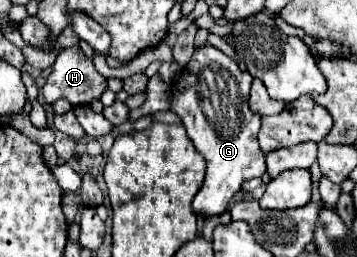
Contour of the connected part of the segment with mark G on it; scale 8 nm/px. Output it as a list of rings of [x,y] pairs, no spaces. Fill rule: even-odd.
[[[203,44],[195,48],[189,64],[185,66],[185,72],[181,72],[175,88],[171,90],[171,110],[181,118],[195,148],[207,160],[205,182],[193,200],[195,214],[203,214],[203,218],[225,214],[229,202],[241,190],[241,184],[249,178],[265,174],[265,154],[257,142],[261,118],[257,114],[251,114],[247,104],[251,80],[251,74],[243,72],[233,58],[225,56],[211,44]],[[205,68],[213,70],[215,82],[211,86],[215,88],[207,88],[209,84],[203,74]],[[203,102],[213,104],[215,114],[229,114],[233,110],[233,118],[207,118],[203,112]]]

